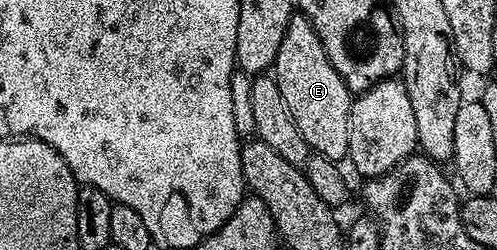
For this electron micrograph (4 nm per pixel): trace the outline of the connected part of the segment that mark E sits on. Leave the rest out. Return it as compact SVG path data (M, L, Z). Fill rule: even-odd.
M291 16L272 65L272 75L280 86L280 94L284 94L292 122L296 122L296 130L308 142L311 153L335 162L345 161L350 155L348 122L352 93L344 78L336 74L332 62L328 62L328 54L307 16Z

